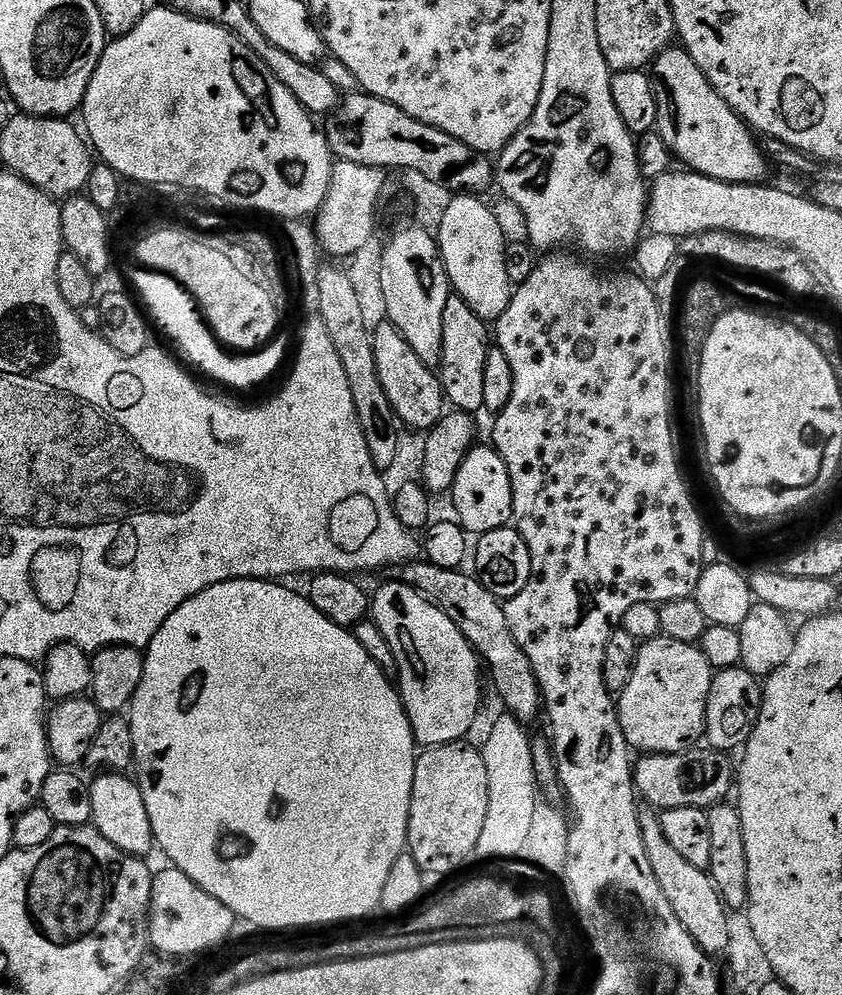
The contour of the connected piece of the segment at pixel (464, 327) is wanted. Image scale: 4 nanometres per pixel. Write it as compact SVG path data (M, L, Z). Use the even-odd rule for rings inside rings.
M449 295L446 310L442 313L442 358L438 375L444 388L445 401L453 409L476 414L484 408L484 379L489 351L489 325L480 320L460 296Z

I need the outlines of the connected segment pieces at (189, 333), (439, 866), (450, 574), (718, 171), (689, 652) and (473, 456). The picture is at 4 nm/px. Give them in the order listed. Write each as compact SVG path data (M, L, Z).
M138 276L131 280L130 284L138 296L141 296L139 299L147 315L154 321L155 327L157 324L184 351L185 358L190 363L197 364L206 375L213 376L224 384L233 384L236 388L248 388L251 384L260 384L263 380L270 379L272 371L279 366L280 355L284 352L283 335L272 336L262 348L251 347L242 350L236 346L224 345L216 333L216 324L212 324L212 316L209 316L207 310L200 314L202 306L192 304L188 300L190 290L184 290L174 276L158 276L146 280L140 280Z
M469 742L440 744L437 748L424 748L417 755L414 770L414 786L410 794L410 818L408 819L407 851L426 874L448 876L456 872L471 856L477 855L476 846L482 834L482 822L486 822L488 809L488 783L486 762L481 749Z
M427 558L409 560L407 564L393 567L391 572L393 581L420 592L438 605L458 630L462 630L476 655L486 665L487 679L488 676L492 679L491 687L501 696L507 715L525 726L531 725L531 720L542 712L540 687L530 666L530 658L522 654L522 646L518 646L514 634L510 634L510 622L506 622L501 597L492 594L485 581L475 575L467 576L467 571L459 568L434 566Z
M669 46L656 55L650 65L650 76L656 90L656 126L655 131L664 139L669 153L681 160L685 169L697 172L699 176L709 176L723 184L758 184L770 169L761 145L756 144L753 135L740 115L714 91L712 84L702 74L702 70L690 58L690 54L680 46Z
M663 634L645 640L637 647L636 661L626 686L618 693L618 711L622 734L629 749L640 754L653 752L686 752L701 743L706 722L706 706L714 669L711 662L695 644L674 642Z
M478 444L468 451L450 493L452 504L456 507L455 519L464 527L465 532L476 536L507 527L513 512L509 471L495 447L486 446Z

